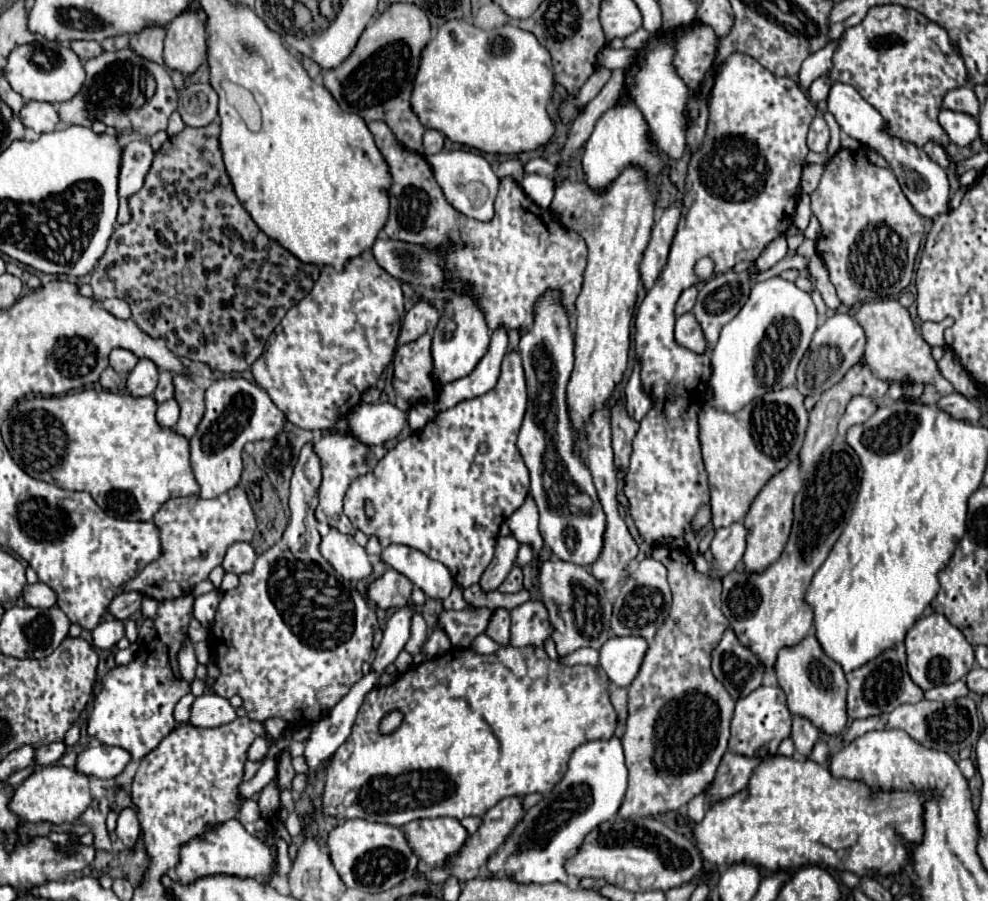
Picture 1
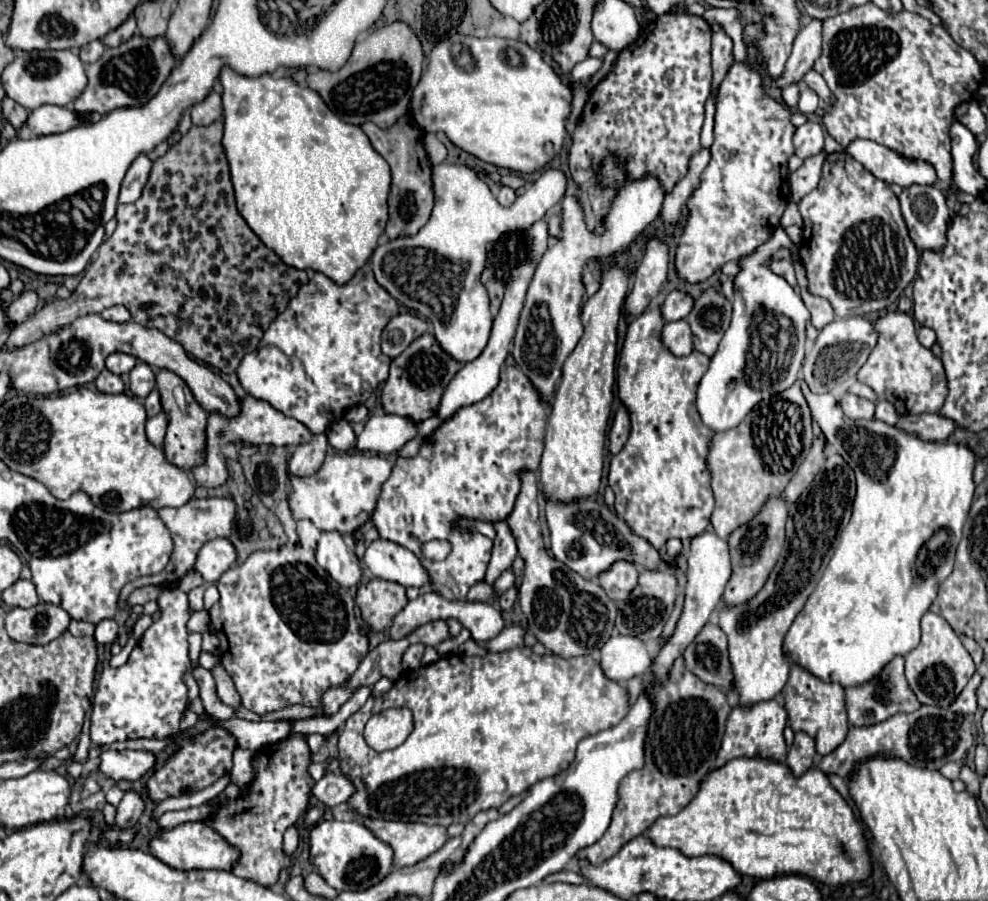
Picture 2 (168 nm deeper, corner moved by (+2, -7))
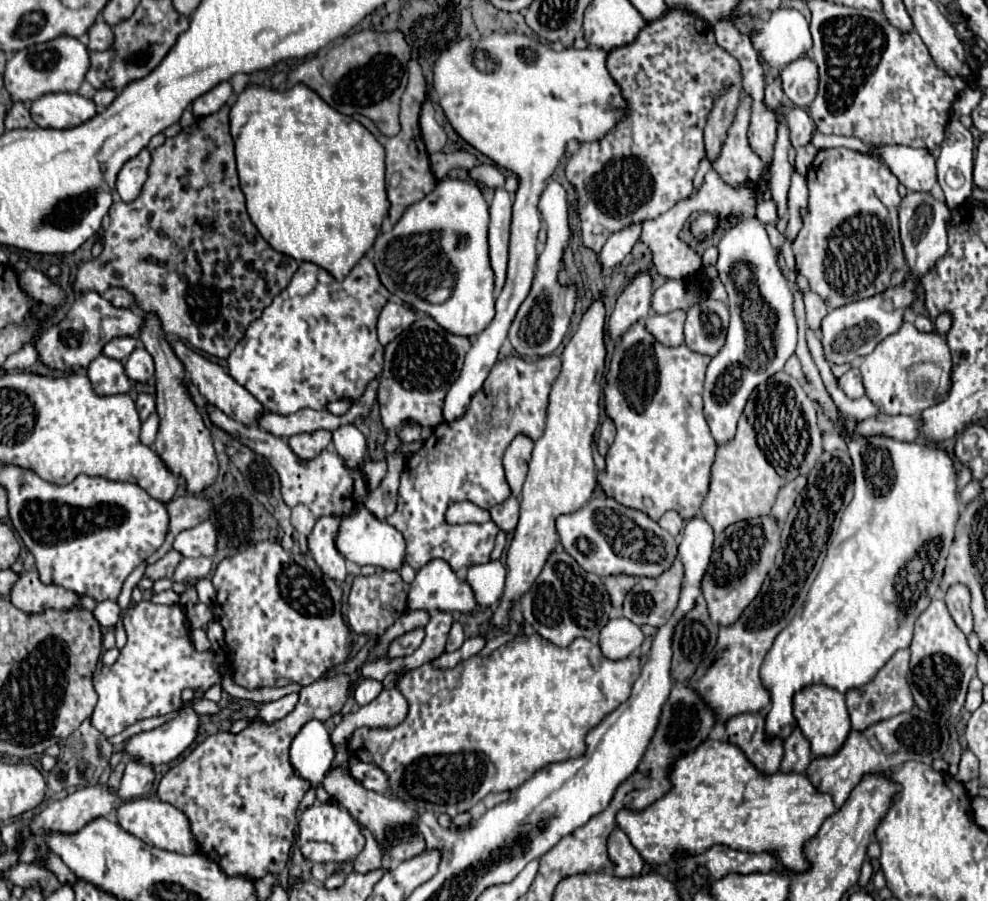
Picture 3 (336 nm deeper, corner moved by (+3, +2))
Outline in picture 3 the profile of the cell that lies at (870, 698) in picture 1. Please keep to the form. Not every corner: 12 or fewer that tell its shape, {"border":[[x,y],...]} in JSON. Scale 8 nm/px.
{"border":[[908,649],[846,693],[854,731],[914,707]]}

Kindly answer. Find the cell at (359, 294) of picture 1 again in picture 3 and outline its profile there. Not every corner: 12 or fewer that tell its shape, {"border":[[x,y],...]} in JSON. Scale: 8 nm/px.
{"border":[[300,263],[228,357],[268,411],[380,375],[374,263]]}

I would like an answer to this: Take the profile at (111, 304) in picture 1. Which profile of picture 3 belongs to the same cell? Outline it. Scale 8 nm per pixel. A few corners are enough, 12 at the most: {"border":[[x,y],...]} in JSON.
{"border":[[110,287],[102,293],[114,307],[132,307],[126,289]]}

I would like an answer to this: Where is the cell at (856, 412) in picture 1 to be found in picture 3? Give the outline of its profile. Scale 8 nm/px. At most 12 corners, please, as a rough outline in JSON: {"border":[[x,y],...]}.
{"border":[[858,367],[838,379],[840,389],[848,397],[864,395]]}

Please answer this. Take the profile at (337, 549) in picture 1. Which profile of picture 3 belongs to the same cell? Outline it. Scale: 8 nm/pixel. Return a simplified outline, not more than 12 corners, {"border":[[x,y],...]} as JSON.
{"border":[[320,517],[308,535],[308,549],[320,571],[342,583],[346,559],[334,539],[336,517]]}

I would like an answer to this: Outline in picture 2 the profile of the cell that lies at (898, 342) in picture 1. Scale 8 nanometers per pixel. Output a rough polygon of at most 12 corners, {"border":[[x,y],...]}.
{"border":[[887,312],[857,380],[901,416],[939,412],[945,370],[913,318]]}

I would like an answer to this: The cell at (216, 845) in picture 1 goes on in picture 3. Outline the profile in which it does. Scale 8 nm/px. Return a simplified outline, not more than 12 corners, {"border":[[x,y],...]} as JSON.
{"border":[[150,797],[116,809],[124,831],[146,845],[196,853],[188,819]]}

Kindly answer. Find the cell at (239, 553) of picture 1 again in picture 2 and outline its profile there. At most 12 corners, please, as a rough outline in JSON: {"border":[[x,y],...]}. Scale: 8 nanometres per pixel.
{"border":[[227,538],[209,540],[199,550],[195,570],[217,582],[237,562]]}

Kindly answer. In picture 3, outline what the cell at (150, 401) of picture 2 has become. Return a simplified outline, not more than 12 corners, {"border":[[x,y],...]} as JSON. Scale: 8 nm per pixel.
{"border":[[140,393],[136,409],[140,421],[156,411],[154,397]]}

